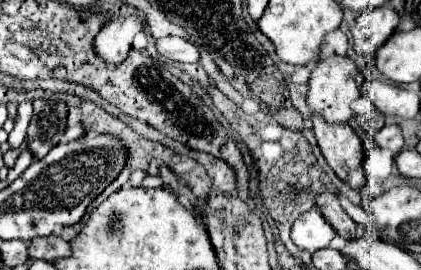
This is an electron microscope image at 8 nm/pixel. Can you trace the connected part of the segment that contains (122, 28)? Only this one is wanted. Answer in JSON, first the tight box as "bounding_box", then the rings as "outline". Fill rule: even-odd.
{"bounding_box":[94,16,144,64],"outline":[[[118,16],[100,30],[100,34],[94,40],[94,48],[98,56],[102,56],[106,62],[120,64],[128,56],[134,36],[142,30],[144,20],[140,16]]]}

